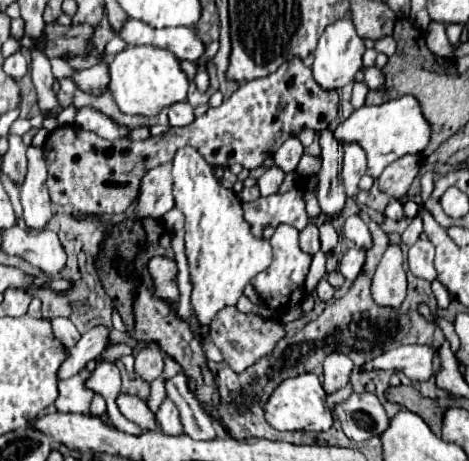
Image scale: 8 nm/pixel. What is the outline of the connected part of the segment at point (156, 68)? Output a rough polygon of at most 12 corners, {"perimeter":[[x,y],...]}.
{"perimeter":[[159,47],[111,61],[111,95],[127,115],[185,101],[189,77]]}

